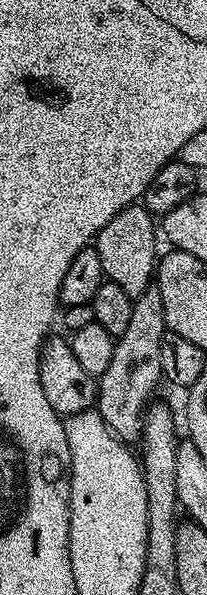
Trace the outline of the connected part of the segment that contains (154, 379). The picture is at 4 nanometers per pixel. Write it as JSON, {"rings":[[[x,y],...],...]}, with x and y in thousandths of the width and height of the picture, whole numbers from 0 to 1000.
{"rings":[[[729,481],[686,497],[643,504],[633,536],[614,555],[560,566],[536,610],[469,639],[469,677],[459,689],[517,709],[517,716],[575,738],[662,743],[700,714],[700,689],[744,671],[758,644],[783,644],[768,608],[768,575],[787,575],[807,553],[787,528],[787,501],[754,481]]]}

